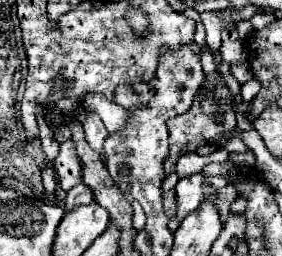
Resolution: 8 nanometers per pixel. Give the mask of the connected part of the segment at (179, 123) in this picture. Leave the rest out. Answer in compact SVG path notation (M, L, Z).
M206 79L206 83L202 85L202 91L198 91L190 111L186 111L186 113L182 113L182 115L168 121L170 155L166 159L166 173L174 171L174 163L182 153L196 151L198 145L212 143L216 133L226 133L234 127L236 127L236 109L234 109L234 103L232 103L232 93L228 91L224 79L220 79L220 81Z

